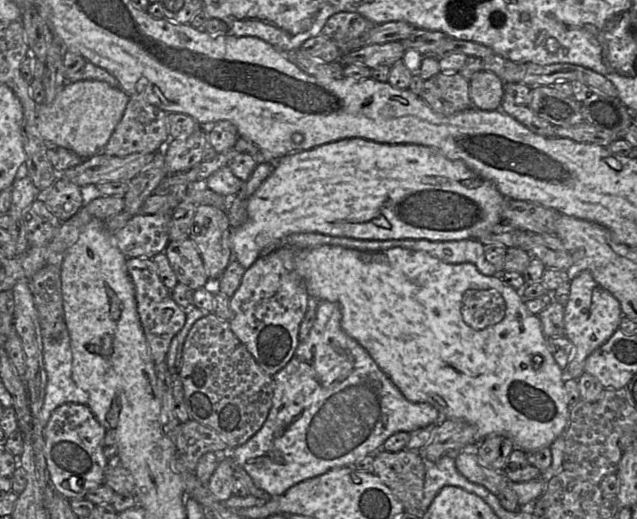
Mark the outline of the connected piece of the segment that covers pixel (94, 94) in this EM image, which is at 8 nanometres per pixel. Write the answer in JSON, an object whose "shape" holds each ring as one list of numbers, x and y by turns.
{"shape":[[81,80,65,83,51,103,37,104,36,124,49,144,66,148,83,159,100,153,122,119,130,97,104,81]]}

